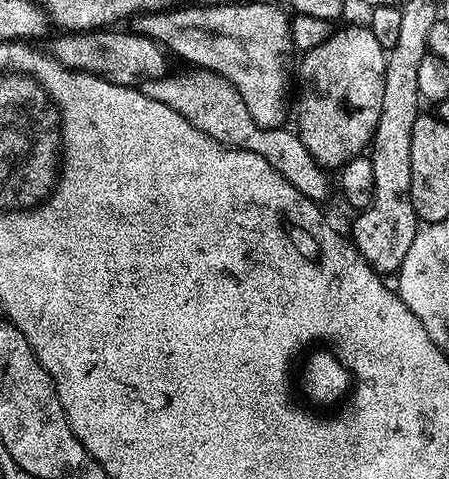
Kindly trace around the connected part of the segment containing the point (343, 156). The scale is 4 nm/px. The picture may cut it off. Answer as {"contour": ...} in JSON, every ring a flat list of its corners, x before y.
{"contour":[[366,25,347,26,344,30,336,29,329,36,329,40,325,40,325,44,317,44,317,48,306,51,300,58,297,62,299,99,295,102,294,129,301,144,308,149,309,155,319,167,344,166,349,160,360,157,370,147,371,137,381,115,381,100,384,99,387,51,381,44,377,44,377,36,373,36,373,32]]}

